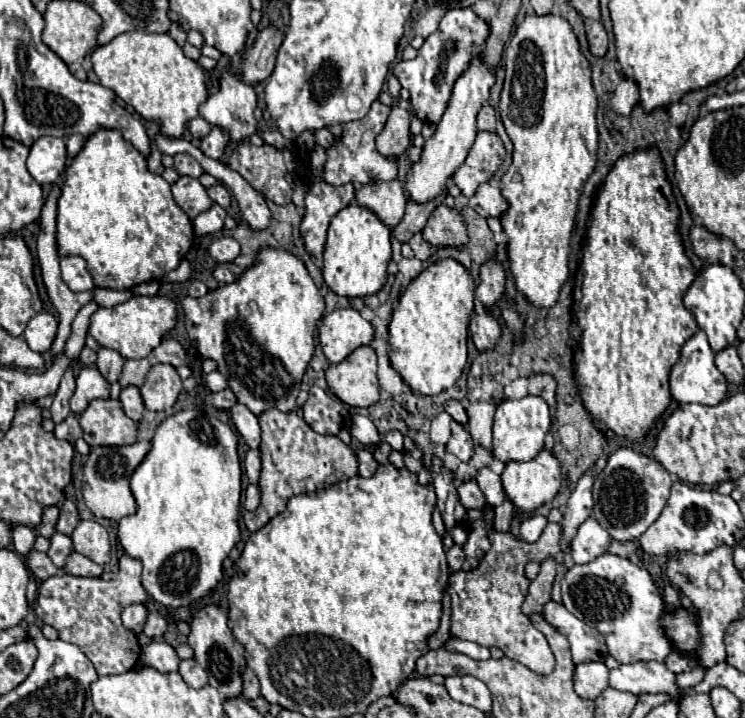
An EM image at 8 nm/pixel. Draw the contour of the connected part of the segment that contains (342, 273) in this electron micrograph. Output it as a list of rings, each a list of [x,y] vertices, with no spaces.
[[[350,203],[330,223],[328,241],[324,249],[322,277],[330,291],[344,297],[368,297],[376,295],[386,283],[386,267],[392,259],[390,229],[378,221],[372,211]]]

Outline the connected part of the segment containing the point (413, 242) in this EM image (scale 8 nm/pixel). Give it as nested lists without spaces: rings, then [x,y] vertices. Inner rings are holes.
[[[416,233],[416,235],[410,239],[408,245],[412,247],[416,259],[420,259],[420,261],[428,261],[428,259],[430,259],[430,255],[432,255],[432,247],[430,247],[430,243],[424,241],[424,237],[422,237],[420,233]]]

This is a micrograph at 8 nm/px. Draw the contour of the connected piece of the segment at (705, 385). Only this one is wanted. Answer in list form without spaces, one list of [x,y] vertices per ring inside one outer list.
[[[696,331],[682,347],[680,361],[672,367],[670,373],[670,393],[678,405],[700,403],[700,405],[718,405],[726,397],[726,379],[714,365],[714,351],[708,345],[708,339],[702,331]]]

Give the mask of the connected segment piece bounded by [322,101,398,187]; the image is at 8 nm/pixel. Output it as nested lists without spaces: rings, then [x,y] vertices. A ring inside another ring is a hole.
[[[376,101],[364,119],[358,119],[354,123],[346,123],[342,137],[336,139],[336,143],[326,151],[322,181],[328,185],[334,185],[334,187],[346,185],[346,183],[360,187],[360,185],[374,183],[374,181],[396,179],[398,165],[392,159],[386,159],[376,151],[376,137],[382,133],[386,119],[388,119],[388,105],[382,105],[380,101]]]

